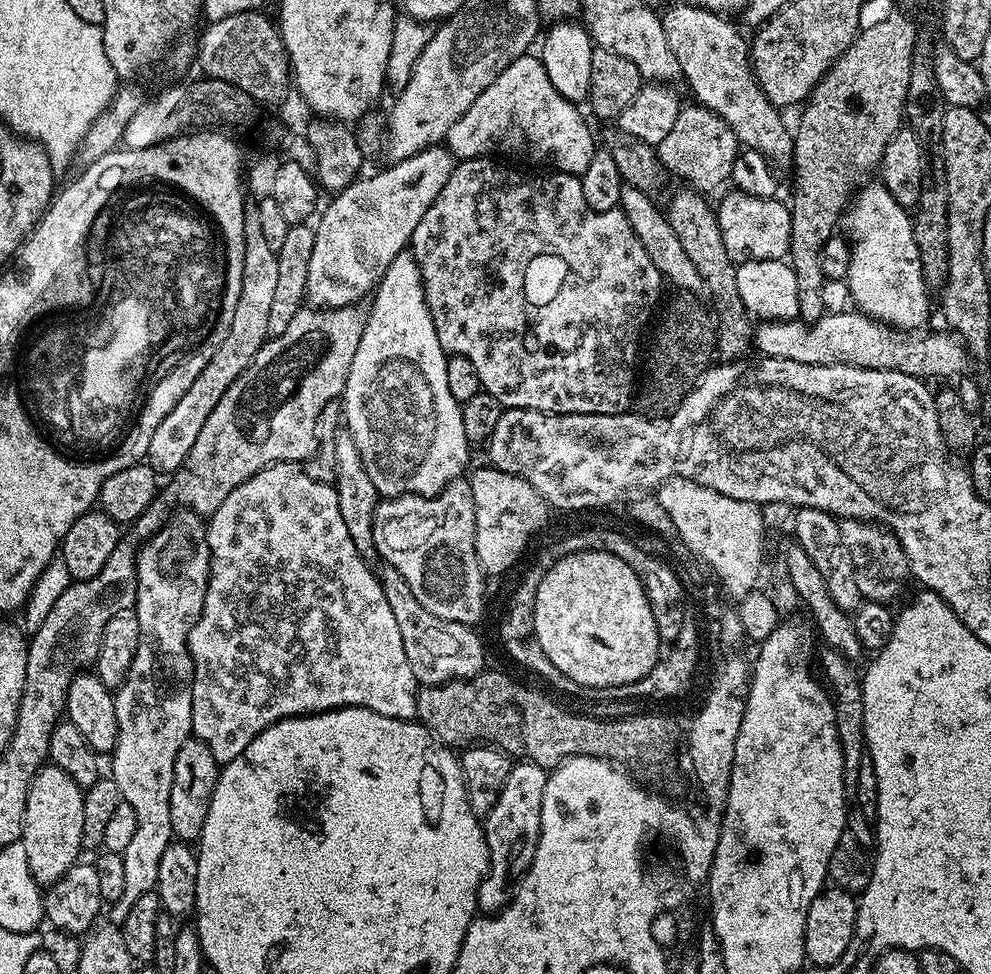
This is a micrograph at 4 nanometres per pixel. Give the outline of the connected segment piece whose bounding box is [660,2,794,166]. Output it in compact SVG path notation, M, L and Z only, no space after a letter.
M689 2L676 4L662 12L660 21L662 30L666 30L666 40L670 42L670 50L674 50L674 56L680 66L683 79L688 79L692 92L696 95L697 105L709 108L714 114L718 114L734 130L737 140L745 149L753 152L763 152L769 162L773 165L791 165L792 142L794 139L790 128L784 125L781 109L771 104L766 94L760 88L756 80L756 73L752 70L752 58L750 55L750 44L744 36L731 24L731 19L725 18L719 12L710 9L697 8Z

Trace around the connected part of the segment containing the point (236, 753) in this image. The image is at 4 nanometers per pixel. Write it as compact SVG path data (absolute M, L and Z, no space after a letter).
M296 462L271 464L242 482L242 486L230 490L226 494L226 502L222 502L222 506L218 506L218 510L212 513L207 526L208 545L212 551L212 572L208 575L204 609L188 635L188 649L196 667L192 687L192 736L206 742L216 760L239 761L259 732L291 716L331 712L334 708L365 708L386 714L386 718L417 719L418 681L414 670L410 670L410 662L406 662L406 650L402 647L402 633L398 630L394 610L390 610L390 602L386 602L386 594L377 573L368 569L369 561L355 549L350 530L338 506L338 494L331 483L310 478Z

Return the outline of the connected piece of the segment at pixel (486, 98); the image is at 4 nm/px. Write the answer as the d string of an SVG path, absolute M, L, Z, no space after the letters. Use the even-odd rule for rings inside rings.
M525 54L510 62L510 66L474 98L470 110L450 126L446 147L457 161L505 152L536 164L549 164L547 167L557 172L580 176L586 166L590 166L590 158L598 148L592 145L592 132L576 108L579 107L573 101L562 98L562 94L554 90L554 82L550 82L550 74L546 74L539 55Z

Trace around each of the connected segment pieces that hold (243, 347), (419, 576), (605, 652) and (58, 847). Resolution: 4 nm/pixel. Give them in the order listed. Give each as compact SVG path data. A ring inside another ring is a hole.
M277 249L270 250L244 250L244 261L240 267L240 293L238 294L238 306L231 309L230 319L224 329L224 337L217 348L211 349L210 362L190 382L190 390L178 398L174 410L158 422L158 430L154 432L154 438L146 449L147 463L152 465L157 474L175 474L188 463L188 455L198 442L198 434L202 434L202 426L206 426L206 418L218 406L222 394L230 390L230 386L254 362L258 350L264 341L269 339L268 327L270 326L270 305L274 303L274 293L278 287L278 258Z
M461 478L450 482L436 496L390 496L381 499L374 514L372 541L376 543L379 559L384 559L383 563L387 567L396 568L398 574L402 574L402 578L406 578L406 582L410 582L410 590L424 592L424 596L420 596L418 602L422 602L422 606L426 606L426 610L430 610L430 614L438 614L438 618L446 618L450 622L458 622L469 626L479 625L479 620L485 619L486 612L480 608L480 596L476 596L476 592L480 592L480 575L485 571L480 567L480 559L476 553L476 507L474 506L472 486L467 479ZM428 592L456 592L456 596L428 596Z
M568 552L549 567L534 601L533 636L545 650L546 658L582 687L622 687L638 682L650 674L662 656L662 641L658 626L654 624L654 610L638 574L626 566L622 558L609 552Z
M55 766L41 768L28 791L26 802L26 818L24 819L24 834L22 842L26 846L26 858L30 862L30 870L36 883L41 886L51 886L59 882L67 871L81 859L80 852L84 848L82 838L82 822L84 821L84 792L76 785L74 778L66 774L66 770Z

